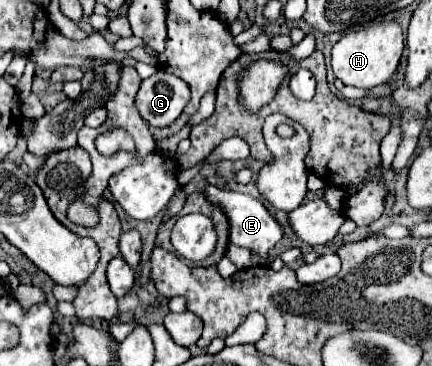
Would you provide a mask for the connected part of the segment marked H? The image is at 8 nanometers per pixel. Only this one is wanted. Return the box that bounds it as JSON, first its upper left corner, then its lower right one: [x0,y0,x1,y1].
[332,22,404,88]

